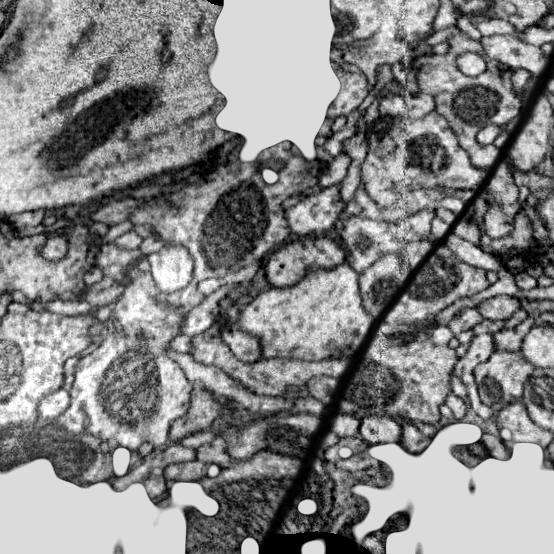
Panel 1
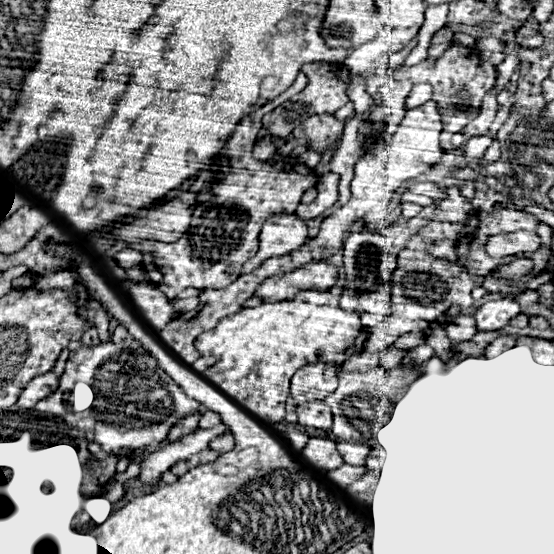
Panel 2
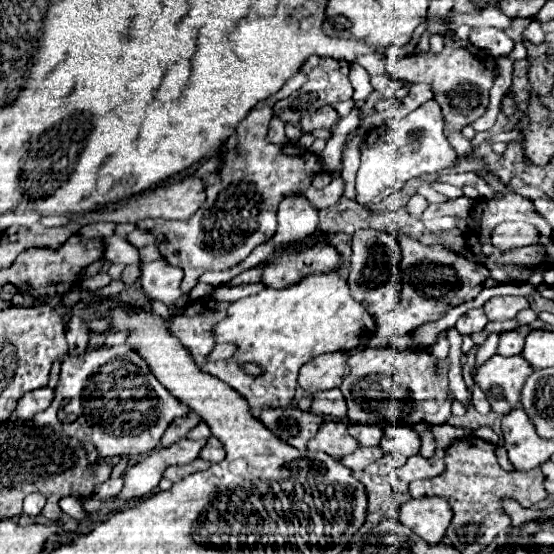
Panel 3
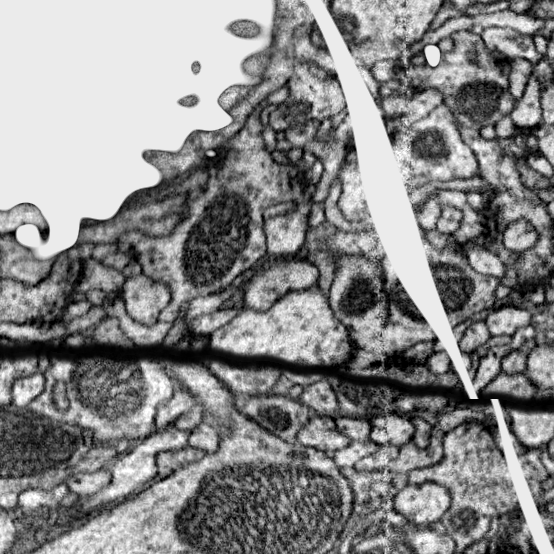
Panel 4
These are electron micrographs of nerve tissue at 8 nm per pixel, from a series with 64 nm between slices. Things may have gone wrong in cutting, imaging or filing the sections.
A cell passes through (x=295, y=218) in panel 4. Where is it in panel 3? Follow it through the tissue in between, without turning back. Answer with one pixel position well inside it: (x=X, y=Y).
(x=297, y=220)

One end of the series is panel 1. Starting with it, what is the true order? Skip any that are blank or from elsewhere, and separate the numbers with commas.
1, 4, 3, 2

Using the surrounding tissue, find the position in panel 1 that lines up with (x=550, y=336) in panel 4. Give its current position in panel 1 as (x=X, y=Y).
(x=544, y=318)

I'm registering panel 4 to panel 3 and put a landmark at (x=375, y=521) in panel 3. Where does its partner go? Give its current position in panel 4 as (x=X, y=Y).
(x=367, y=516)

